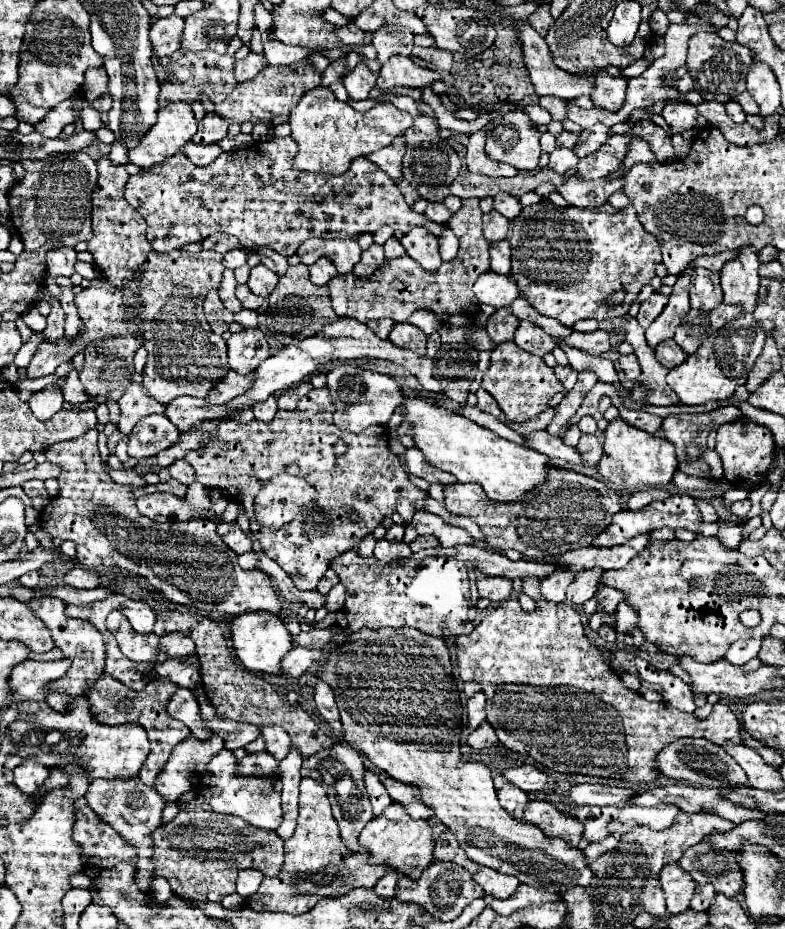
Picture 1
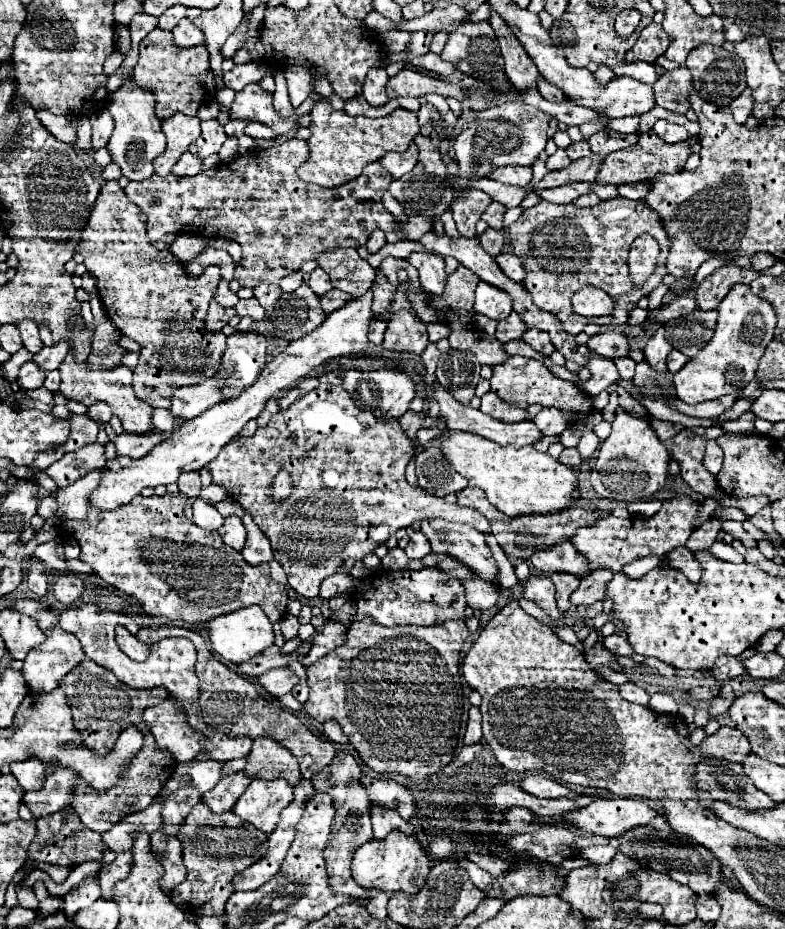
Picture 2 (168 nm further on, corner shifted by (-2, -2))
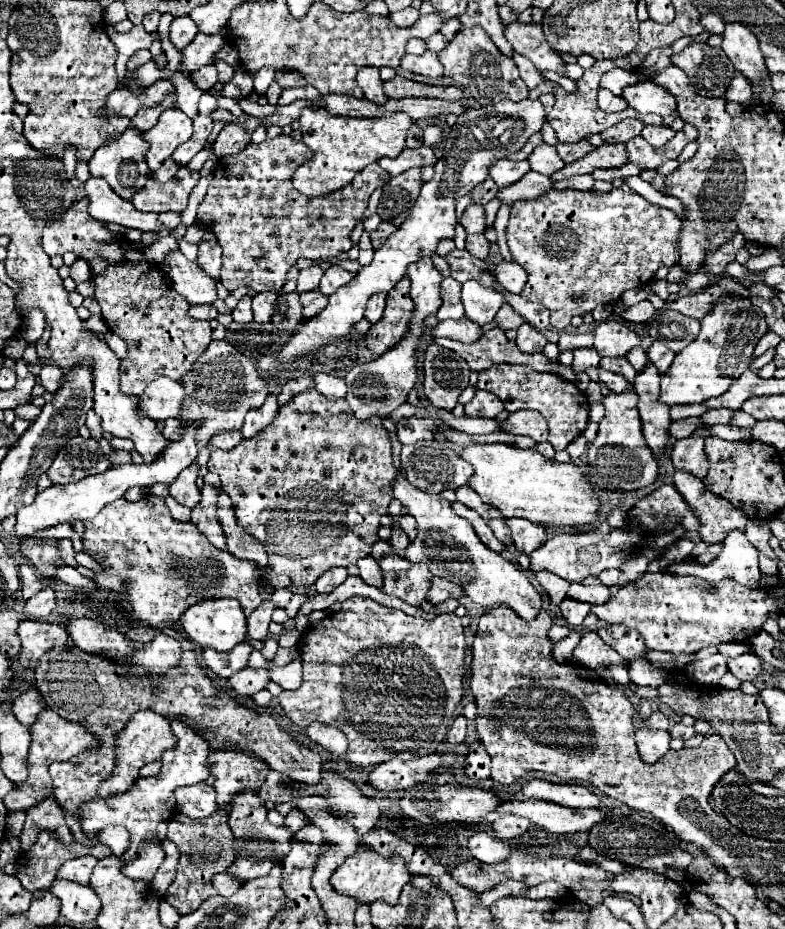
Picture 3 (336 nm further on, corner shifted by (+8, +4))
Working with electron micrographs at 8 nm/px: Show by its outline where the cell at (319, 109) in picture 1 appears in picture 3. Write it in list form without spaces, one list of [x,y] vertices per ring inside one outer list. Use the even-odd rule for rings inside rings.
[[[302,108],[300,112],[302,142],[312,150],[312,158],[296,168],[292,184],[308,196],[324,196],[352,182],[356,172],[376,162],[382,156],[398,156],[406,146],[406,134],[412,118],[406,112],[396,112],[382,118],[350,118],[334,116],[326,108]]]

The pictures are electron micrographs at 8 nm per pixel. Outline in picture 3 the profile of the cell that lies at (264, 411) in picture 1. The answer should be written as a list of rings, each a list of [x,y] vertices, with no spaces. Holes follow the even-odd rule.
[[[270,394],[260,408],[248,410],[244,426],[242,426],[244,438],[250,438],[250,436],[258,434],[258,430],[264,430],[264,426],[268,426],[274,420],[276,412],[278,412],[278,400],[274,394]]]

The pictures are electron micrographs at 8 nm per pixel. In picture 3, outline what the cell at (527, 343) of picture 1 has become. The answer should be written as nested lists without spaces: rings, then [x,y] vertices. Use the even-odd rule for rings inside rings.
[[[522,324],[518,328],[518,336],[516,336],[516,344],[522,352],[542,352],[542,348],[546,346],[546,338],[542,332],[538,332],[534,326],[530,324]]]

